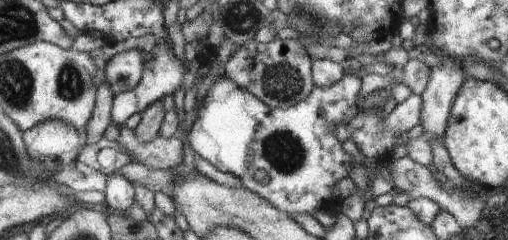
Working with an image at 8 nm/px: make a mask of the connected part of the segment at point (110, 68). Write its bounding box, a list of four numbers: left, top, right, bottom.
[105,51,145,95]

